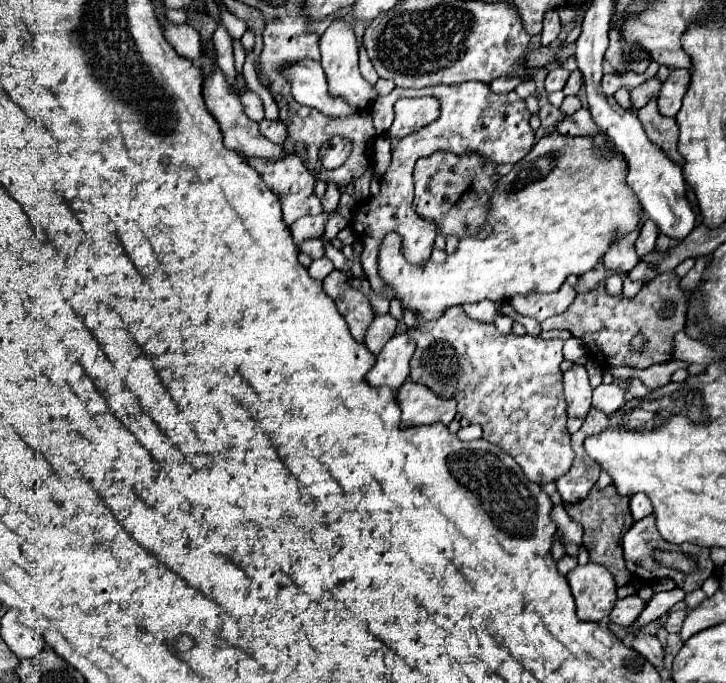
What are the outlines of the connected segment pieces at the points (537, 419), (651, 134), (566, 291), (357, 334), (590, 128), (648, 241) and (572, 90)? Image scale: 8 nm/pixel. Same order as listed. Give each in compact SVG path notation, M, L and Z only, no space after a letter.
M447 307L443 311L441 317L433 319L433 321L425 321L423 317L417 317L417 327L411 327L407 329L409 337L417 343L417 349L411 357L411 375L409 375L409 381L415 381L419 385L425 385L429 387L437 397L441 399L455 399L457 401L457 413L465 419L469 419L469 423L477 423L483 427L483 439L501 447L505 453L509 453L523 469L525 477L537 485L547 485L547 483L553 483L557 481L559 477L563 477L569 469L571 469L571 463L573 463L573 449L571 449L571 441L569 441L569 433L567 433L567 413L565 413L565 401L563 401L563 371L561 371L561 361L563 361L563 341L561 339L543 339L543 337L531 337L531 335L503 335L497 331L495 325L483 325L483 323L477 323L477 321L471 321L461 307Z
M651 101L645 107L641 107L637 111L639 121L643 123L643 129L647 133L647 137L659 145L667 157L671 157L677 163L683 163L679 151L677 151L677 121L671 117L663 117L657 109L657 103Z
M563 283L559 291L555 293L531 293L531 295L515 295L509 299L509 303L513 305L513 309L521 315L529 315L533 319L537 319L539 323L549 319L549 317L555 317L555 315L561 315L575 299L577 291L569 285L569 283Z
M325 279L323 285L325 285L325 293L335 301L339 313L345 317L345 321L349 321L349 329L351 329L351 335L357 343L363 343L365 341L365 333L375 317L373 309L371 309L371 303L369 299L355 287L347 287L347 279L343 279L343 285L341 281L337 279Z
M579 109L577 113L573 113L569 117L563 117L557 123L557 131L563 133L563 135L593 135L597 143L605 141L605 137L601 137L599 127L591 119L589 109Z
M645 221L641 233L639 233L639 239L635 243L635 249L637 249L637 255L639 257L645 257L647 253L651 253L651 249L655 247L655 239L657 239L659 231L657 231L657 225L653 221Z
M573 71L571 77L569 77L569 81L567 81L567 85L565 85L565 89L563 89L563 93L565 93L565 95L577 95L581 83L583 83L581 71Z

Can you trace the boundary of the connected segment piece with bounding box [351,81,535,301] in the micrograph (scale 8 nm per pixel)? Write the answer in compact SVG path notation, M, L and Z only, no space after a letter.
M469 81L469 87L427 87L427 89L393 89L385 97L377 97L377 101L371 107L371 113L393 113L393 105L401 97L423 97L431 95L439 99L441 103L441 115L431 125L423 127L421 131L401 139L397 147L393 149L393 161L387 169L387 173L381 179L381 193L379 197L369 197L363 201L353 217L351 227L363 241L363 253L361 253L361 265L365 269L365 275L371 283L371 289L383 297L393 297L389 285L379 277L379 247L387 233L399 233L401 235L401 253L411 265L421 267L429 257L435 241L435 225L429 221L423 221L413 211L413 165L419 157L427 157L439 149L453 151L453 153L467 153L467 151L479 151L487 157L491 157L497 163L517 163L525 157L525 153L533 147L535 133L529 125L531 113L525 107L525 101L513 91L507 95L495 95L489 85L483 85L479 81Z

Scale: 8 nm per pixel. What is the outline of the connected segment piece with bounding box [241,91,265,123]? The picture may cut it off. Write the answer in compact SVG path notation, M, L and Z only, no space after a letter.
M247 91L245 95L241 95L241 101L243 101L243 107L247 111L247 115L253 117L253 121L261 121L265 115L263 115L263 103L261 99L253 93L253 91Z

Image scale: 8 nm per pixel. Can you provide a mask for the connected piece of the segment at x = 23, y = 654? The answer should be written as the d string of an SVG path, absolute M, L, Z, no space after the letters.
M7 611L1 619L1 637L7 643L7 647L19 657L19 659L31 659L37 657L37 653L45 647L43 637L37 635L33 629L21 625L17 621L15 611Z

